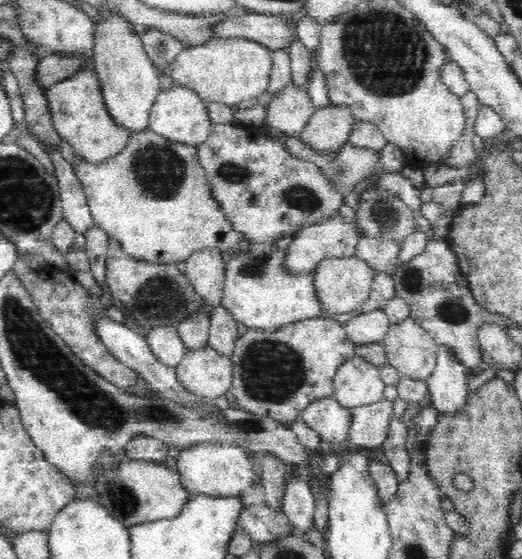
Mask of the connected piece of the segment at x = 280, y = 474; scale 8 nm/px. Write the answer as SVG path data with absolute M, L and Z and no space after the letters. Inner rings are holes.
M264 452L262 456L259 456L259 460L264 471L264 504L275 510L281 510L284 496L284 476L288 464L272 452Z

